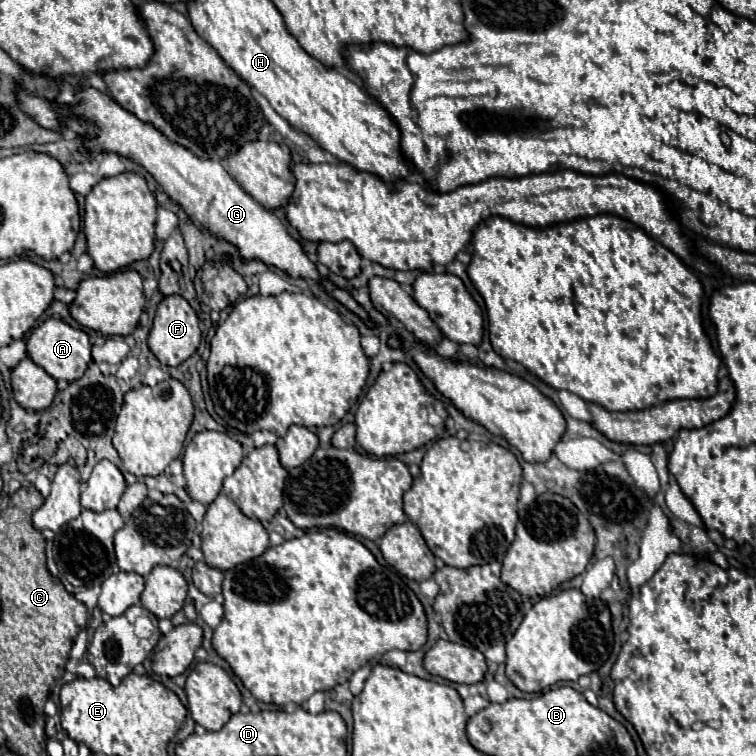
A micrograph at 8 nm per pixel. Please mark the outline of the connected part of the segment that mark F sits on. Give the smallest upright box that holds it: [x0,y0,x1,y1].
[148,294,202,366]

